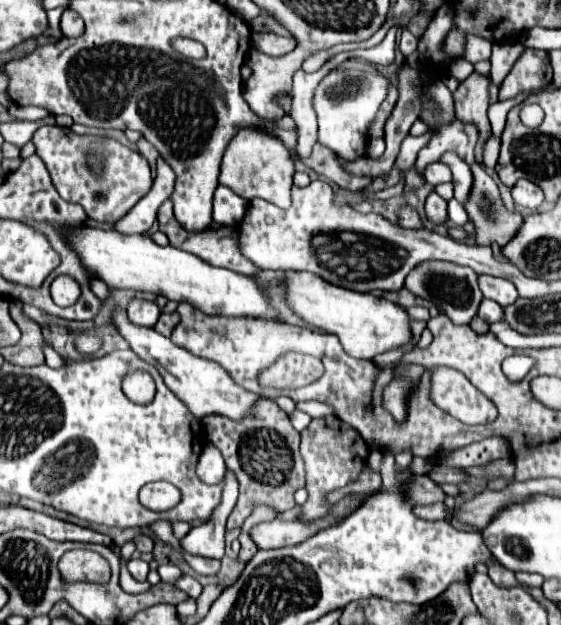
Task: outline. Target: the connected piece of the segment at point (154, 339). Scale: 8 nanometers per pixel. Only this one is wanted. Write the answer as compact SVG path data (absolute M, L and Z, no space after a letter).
M115 307L111 319L113 319L115 329L121 333L121 337L129 343L129 347L143 361L147 361L159 369L165 385L187 405L187 409L191 411L191 415L195 415L197 420L201 421L205 416L215 413L215 415L225 415L225 417L239 421L239 417L247 417L247 413L251 411L251 405L259 399L259 395L249 393L247 389L235 385L235 381L229 377L229 373L223 367L219 367L217 363L191 355L189 351L177 347L171 339L159 335L151 327L133 325L127 319L125 309Z

